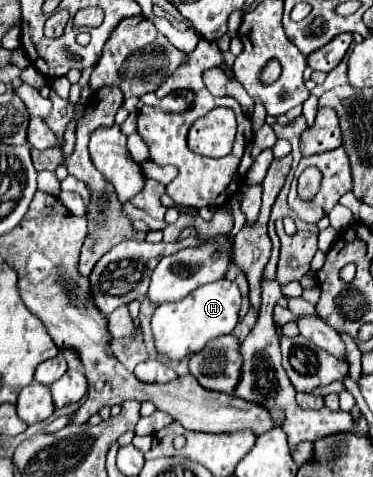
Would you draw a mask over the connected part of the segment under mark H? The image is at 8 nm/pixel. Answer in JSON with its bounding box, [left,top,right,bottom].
[152,280,240,362]

